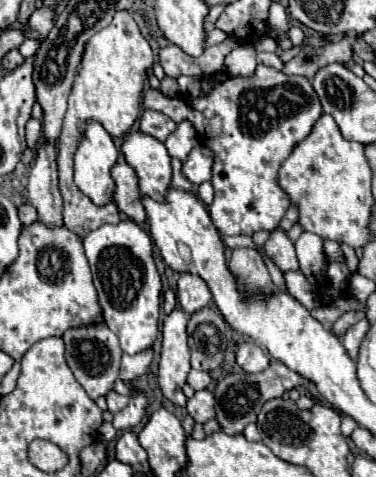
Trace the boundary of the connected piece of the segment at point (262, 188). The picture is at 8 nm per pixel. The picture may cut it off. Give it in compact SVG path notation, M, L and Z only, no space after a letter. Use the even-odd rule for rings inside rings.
M259 64L251 78L227 78L221 84L213 84L211 92L201 98L167 98L153 88L147 88L143 98L145 108L159 110L167 114L173 122L191 120L201 142L213 150L215 164L211 184L215 188L215 200L209 206L209 216L221 234L253 236L259 230L269 232L279 226L281 218L285 216L291 204L289 196L285 194L285 190L281 190L277 182L279 168L285 158L293 152L293 148L309 136L313 124L323 114L321 102L305 76L287 76L275 68Z

